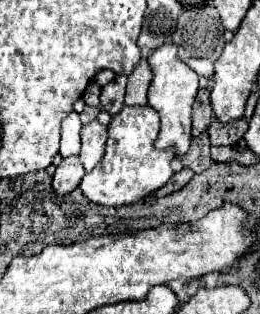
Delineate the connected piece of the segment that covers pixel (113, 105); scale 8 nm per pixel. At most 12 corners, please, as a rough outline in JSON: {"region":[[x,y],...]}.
{"region":[[117,75],[101,89],[101,107],[117,115],[123,107],[127,77]]}

